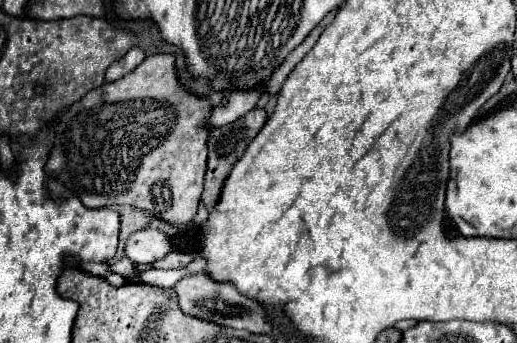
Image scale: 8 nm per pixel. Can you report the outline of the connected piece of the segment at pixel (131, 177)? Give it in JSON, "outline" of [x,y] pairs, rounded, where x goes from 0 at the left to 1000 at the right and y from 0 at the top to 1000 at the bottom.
{"outline":[[[337,157],[286,163],[259,210],[251,210],[251,222],[182,257],[116,338],[89,501],[104,507],[128,548],[155,571],[159,595],[170,606],[251,595],[337,659],[360,659],[387,595],[402,449],[398,420],[406,397],[406,327],[406,292],[371,274],[348,239]]]}

